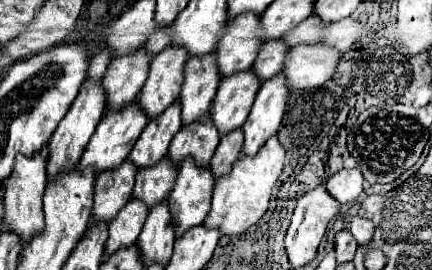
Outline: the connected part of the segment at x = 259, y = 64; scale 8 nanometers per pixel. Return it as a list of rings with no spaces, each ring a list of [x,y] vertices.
[[[274,40],[274,42],[264,42],[260,52],[258,52],[258,58],[254,62],[254,72],[260,80],[268,80],[272,76],[276,76],[282,66],[284,66],[284,56],[286,56],[286,42],[282,40]]]

